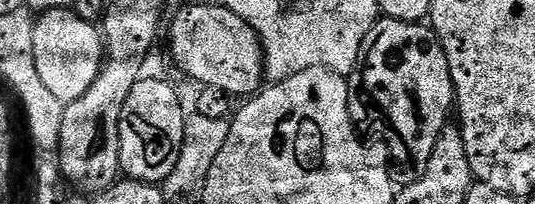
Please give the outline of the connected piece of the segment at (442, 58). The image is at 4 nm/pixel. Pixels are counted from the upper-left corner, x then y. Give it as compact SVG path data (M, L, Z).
M378 19L376 26L367 34L363 55L348 81L349 113L354 125L362 133L370 132L373 135L370 137L384 144L389 151L389 176L394 185L404 186L415 182L423 170L427 170L427 162L431 162L431 150L435 150L439 134L450 123L449 112L451 116L455 108L453 79L447 66L447 54L432 27L425 22L412 24L402 20Z

